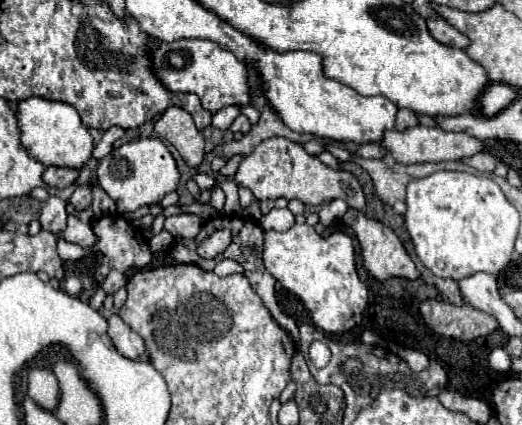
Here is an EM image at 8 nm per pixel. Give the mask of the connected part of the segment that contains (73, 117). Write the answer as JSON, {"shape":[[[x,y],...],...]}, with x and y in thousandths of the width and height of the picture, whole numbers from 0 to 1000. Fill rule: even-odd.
{"shape":[[[54,231],[34,249],[34,287],[42,306],[42,339],[57,372],[73,376],[84,391],[111,395],[146,395],[153,400],[176,367],[180,329],[169,301],[153,287],[153,273],[142,249],[123,240],[100,240],[84,231]]]}

